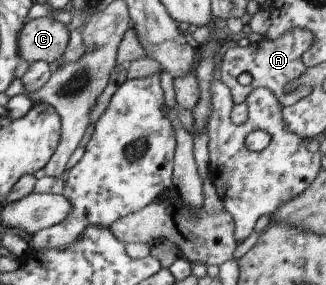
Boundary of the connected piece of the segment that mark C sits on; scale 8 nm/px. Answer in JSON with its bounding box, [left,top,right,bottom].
[19,18,70,63]

